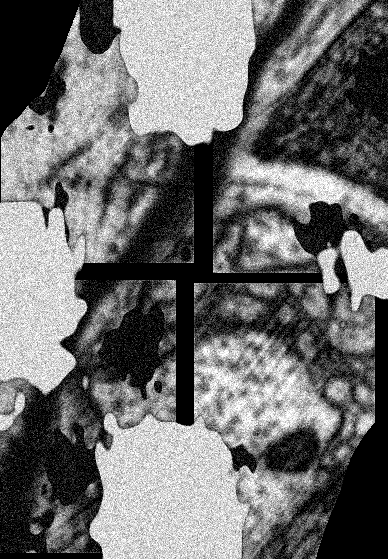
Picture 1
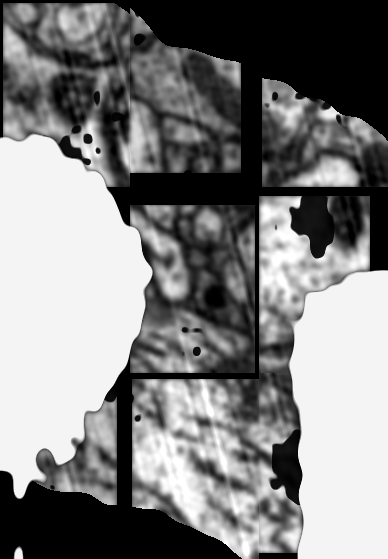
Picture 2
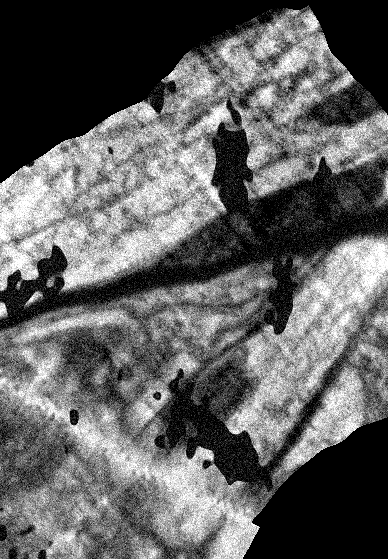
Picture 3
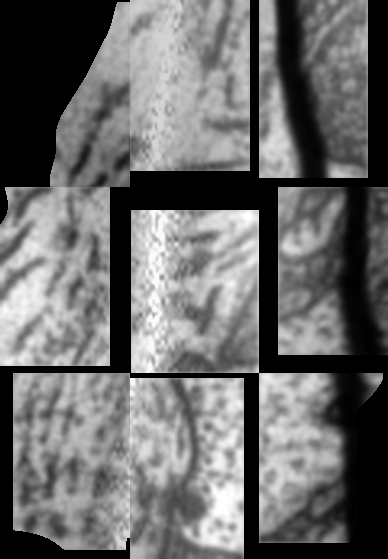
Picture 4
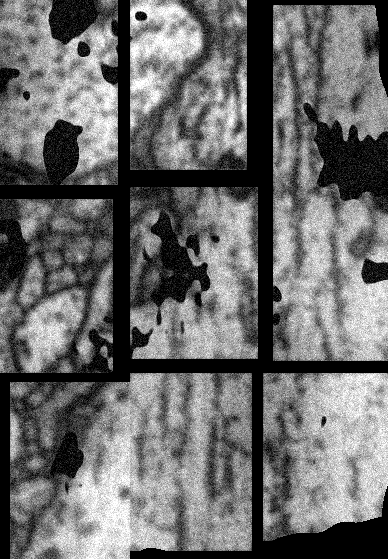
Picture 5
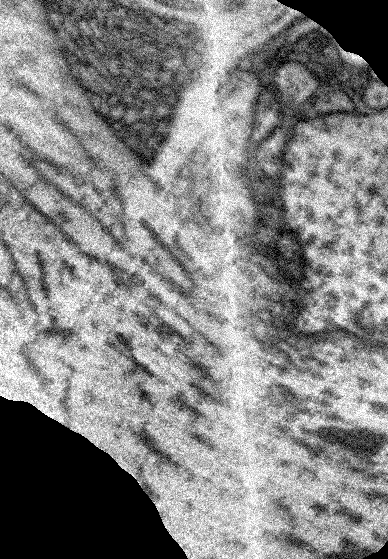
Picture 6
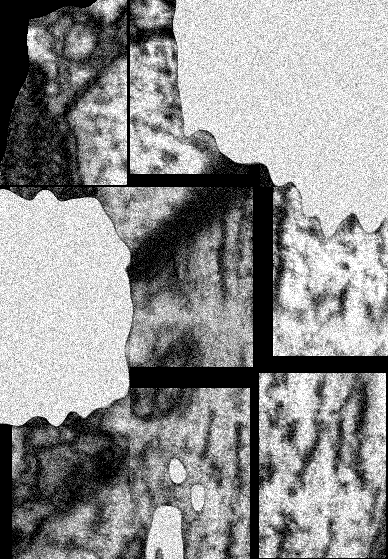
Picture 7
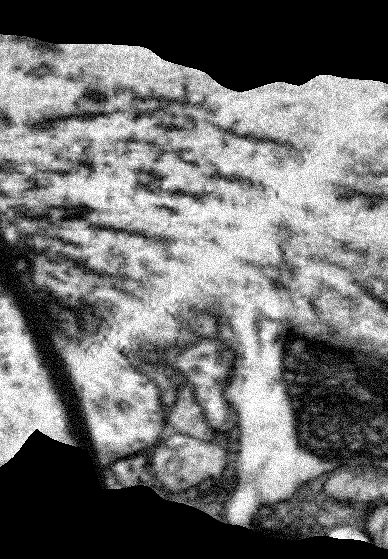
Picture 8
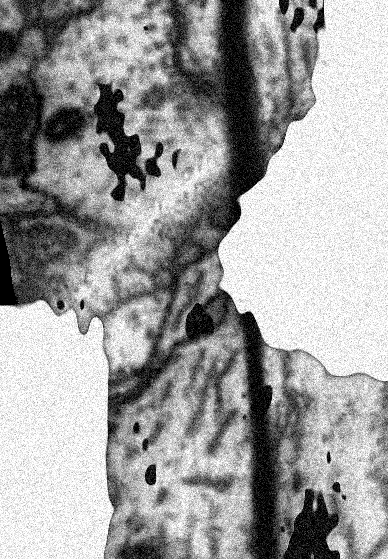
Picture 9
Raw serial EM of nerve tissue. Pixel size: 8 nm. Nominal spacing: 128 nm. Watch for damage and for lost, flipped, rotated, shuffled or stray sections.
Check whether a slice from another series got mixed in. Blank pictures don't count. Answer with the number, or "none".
3

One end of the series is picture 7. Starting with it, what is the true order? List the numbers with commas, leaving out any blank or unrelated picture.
7, 5, 9, 2, 4, 1, 6, 8

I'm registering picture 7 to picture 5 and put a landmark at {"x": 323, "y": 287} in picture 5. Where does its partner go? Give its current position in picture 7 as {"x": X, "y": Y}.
{"x": 327, "y": 409}

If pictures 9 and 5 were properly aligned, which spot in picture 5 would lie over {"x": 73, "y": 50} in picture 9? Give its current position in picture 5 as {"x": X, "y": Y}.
{"x": 0, "y": 17}

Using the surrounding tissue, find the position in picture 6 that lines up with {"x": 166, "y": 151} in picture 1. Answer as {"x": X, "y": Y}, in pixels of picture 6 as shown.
{"x": 60, "y": 265}

